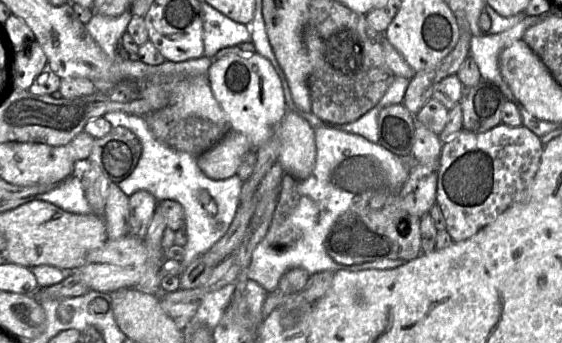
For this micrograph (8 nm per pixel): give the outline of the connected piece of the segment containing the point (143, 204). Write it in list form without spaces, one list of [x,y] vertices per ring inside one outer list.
[[[140,190],[129,197],[129,234],[144,239],[158,201],[147,191]]]

